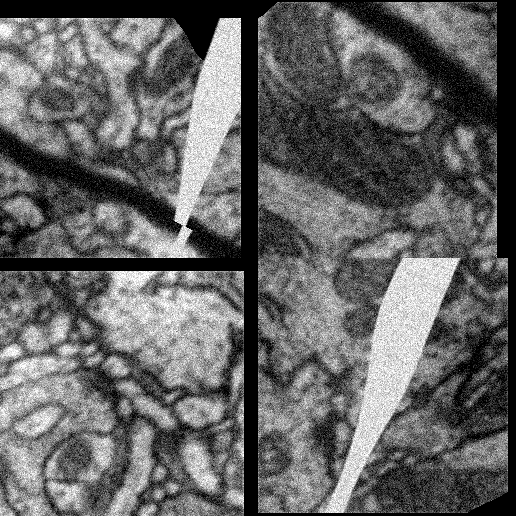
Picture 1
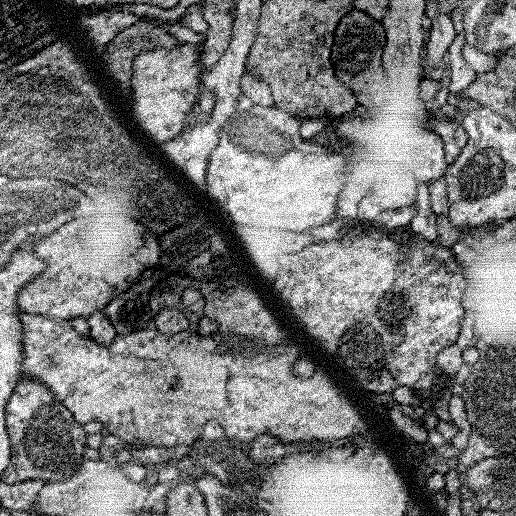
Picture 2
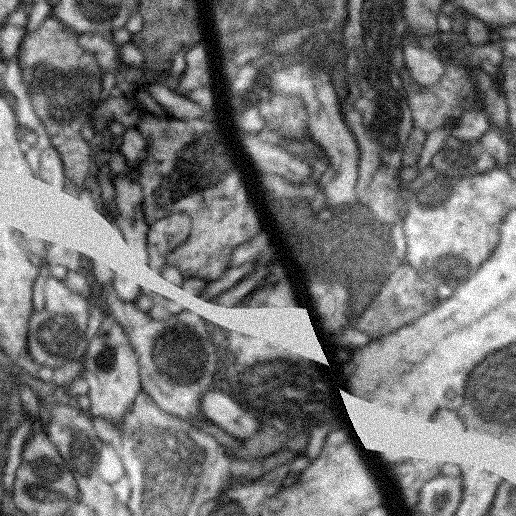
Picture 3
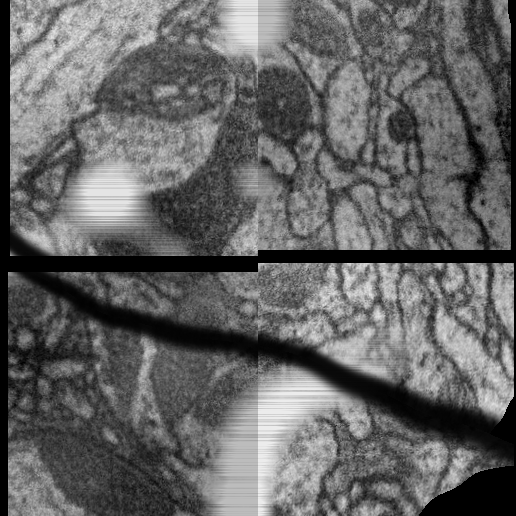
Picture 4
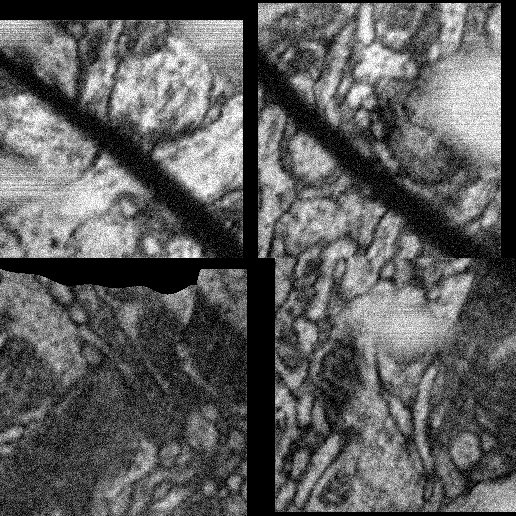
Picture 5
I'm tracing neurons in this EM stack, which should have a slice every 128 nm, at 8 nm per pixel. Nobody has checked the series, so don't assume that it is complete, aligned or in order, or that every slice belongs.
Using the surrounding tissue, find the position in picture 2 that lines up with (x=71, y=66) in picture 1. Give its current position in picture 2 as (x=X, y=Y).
(x=184, y=477)

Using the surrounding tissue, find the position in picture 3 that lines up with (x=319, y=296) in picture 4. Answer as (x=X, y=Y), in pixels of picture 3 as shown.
(x=179, y=156)

